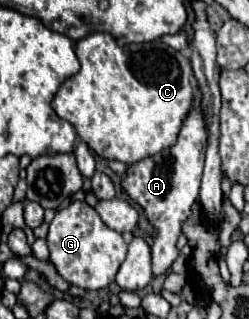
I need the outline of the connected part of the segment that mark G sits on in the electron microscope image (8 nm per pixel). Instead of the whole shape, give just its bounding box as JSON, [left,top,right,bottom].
[46,202,128,290]

